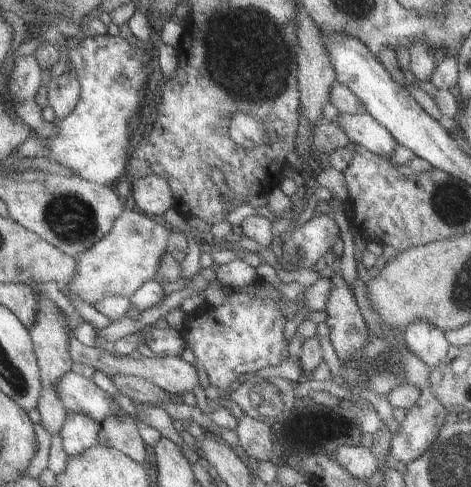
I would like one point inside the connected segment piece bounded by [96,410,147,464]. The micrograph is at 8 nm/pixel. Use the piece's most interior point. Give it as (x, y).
(121, 434)

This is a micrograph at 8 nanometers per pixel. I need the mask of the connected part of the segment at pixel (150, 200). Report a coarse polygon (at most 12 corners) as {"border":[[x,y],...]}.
{"border":[[147,175],[131,181],[135,209],[161,216],[174,204],[167,182]]}

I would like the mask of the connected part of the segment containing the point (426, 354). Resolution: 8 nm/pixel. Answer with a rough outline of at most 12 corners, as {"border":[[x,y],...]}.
{"border":[[423,320],[407,324],[407,350],[429,369],[450,347],[444,331]]}

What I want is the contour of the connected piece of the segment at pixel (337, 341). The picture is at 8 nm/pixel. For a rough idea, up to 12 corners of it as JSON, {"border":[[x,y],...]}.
{"border":[[339,271],[323,308],[335,356],[349,362],[367,328]]}

